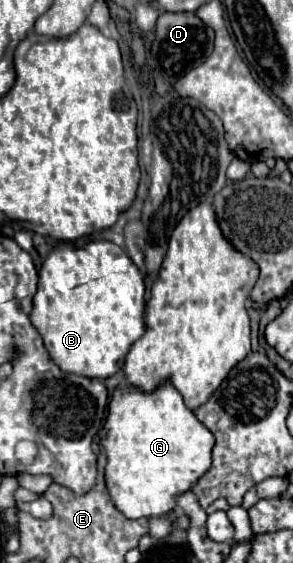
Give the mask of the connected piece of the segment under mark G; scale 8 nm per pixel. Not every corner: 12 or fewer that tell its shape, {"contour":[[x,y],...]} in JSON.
{"contour":[[171,381],[113,391],[105,481],[165,517],[211,467],[213,433]]}

